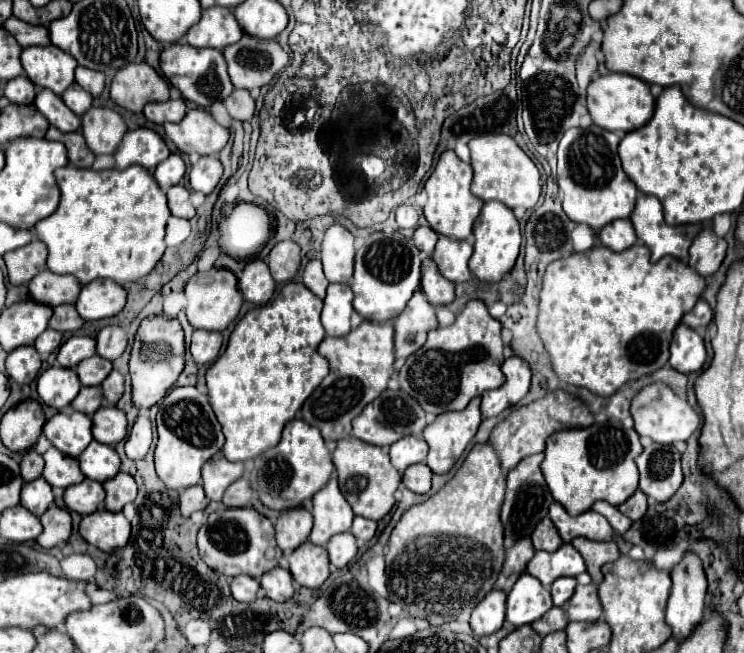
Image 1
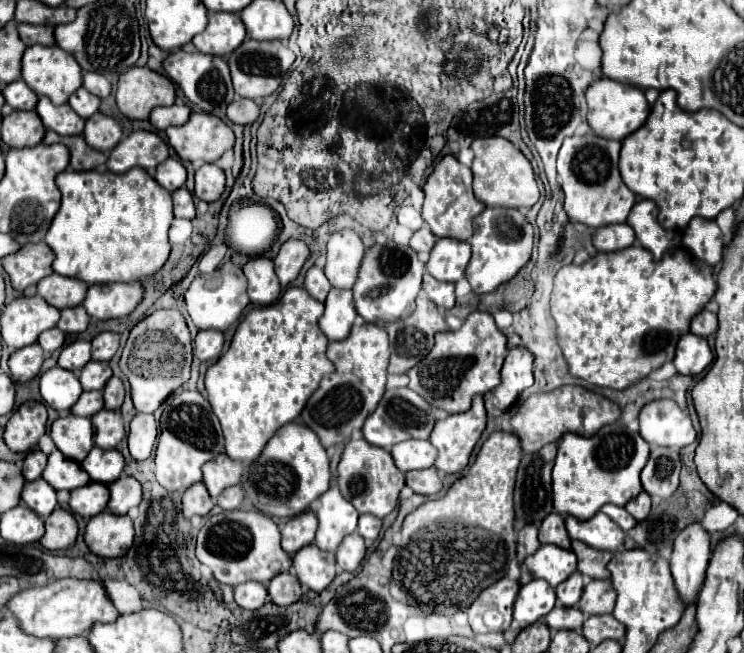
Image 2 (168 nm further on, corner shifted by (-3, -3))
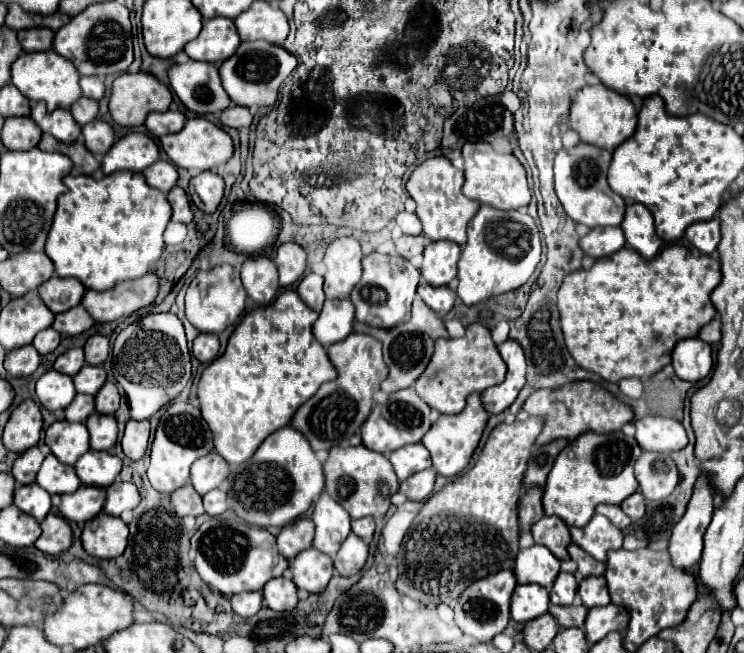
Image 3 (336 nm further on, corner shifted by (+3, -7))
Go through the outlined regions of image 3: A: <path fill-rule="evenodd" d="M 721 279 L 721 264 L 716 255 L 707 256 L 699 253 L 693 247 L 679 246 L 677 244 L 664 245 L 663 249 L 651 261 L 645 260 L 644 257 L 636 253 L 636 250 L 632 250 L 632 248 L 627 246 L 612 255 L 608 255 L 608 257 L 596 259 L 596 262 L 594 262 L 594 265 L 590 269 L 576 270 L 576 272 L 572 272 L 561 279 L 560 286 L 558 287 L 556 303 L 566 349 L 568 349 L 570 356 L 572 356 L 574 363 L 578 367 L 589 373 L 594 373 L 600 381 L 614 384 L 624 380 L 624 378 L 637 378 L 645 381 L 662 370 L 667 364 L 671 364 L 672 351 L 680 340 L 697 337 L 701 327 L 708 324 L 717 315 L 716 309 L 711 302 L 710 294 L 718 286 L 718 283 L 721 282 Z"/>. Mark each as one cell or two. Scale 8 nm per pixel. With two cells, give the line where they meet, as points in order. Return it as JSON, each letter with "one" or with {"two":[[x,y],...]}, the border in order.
{"A":"one"}

